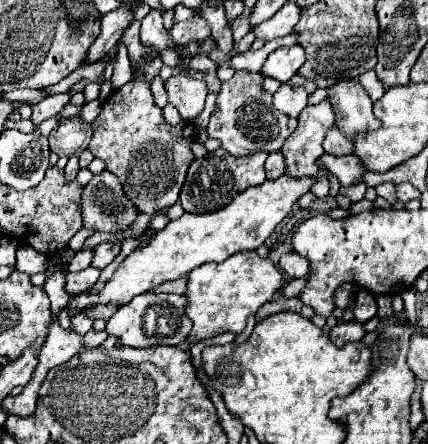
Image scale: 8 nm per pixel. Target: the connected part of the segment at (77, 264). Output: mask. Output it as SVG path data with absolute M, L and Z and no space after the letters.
M80 250L80 252L76 252L76 256L70 260L70 264L68 264L68 270L72 270L72 272L76 272L76 270L84 270L86 266L90 266L90 260L92 260L92 250Z

